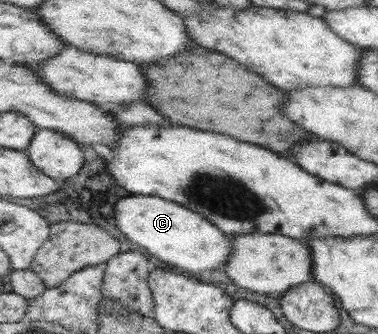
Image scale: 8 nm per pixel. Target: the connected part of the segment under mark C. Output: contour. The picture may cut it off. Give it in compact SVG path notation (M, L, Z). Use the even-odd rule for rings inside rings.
M142 195L120 199L116 205L115 225L132 243L148 249L150 255L156 255L170 265L204 275L222 277L225 265L233 254L233 234L222 231L194 210L162 197Z

